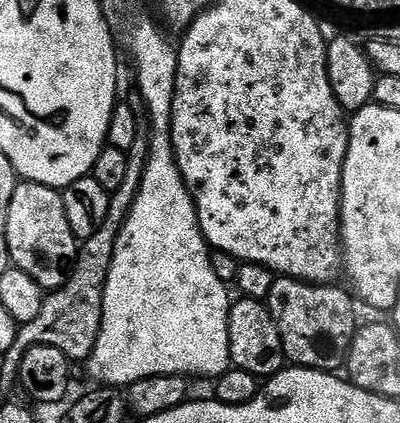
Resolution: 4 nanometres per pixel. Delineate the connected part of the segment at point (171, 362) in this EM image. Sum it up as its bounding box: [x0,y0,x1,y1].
[85,18,233,388]

